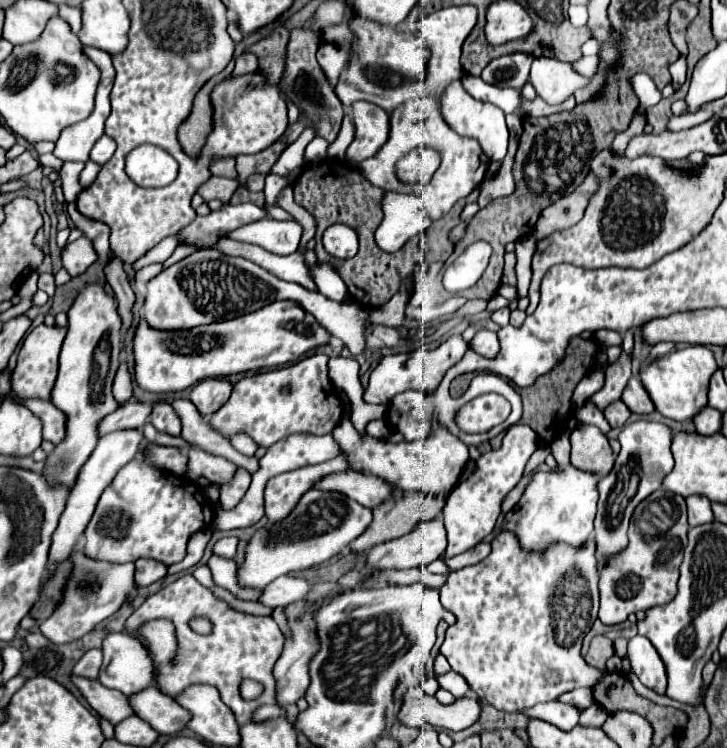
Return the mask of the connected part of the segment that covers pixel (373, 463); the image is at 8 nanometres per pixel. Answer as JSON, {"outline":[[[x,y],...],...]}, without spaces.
{"outline":[[[342,418],[338,426],[332,430],[334,442],[340,448],[340,454],[346,458],[350,470],[372,474],[382,478],[386,484],[402,488],[402,490],[422,490],[432,494],[452,492],[458,484],[458,474],[462,474],[462,466],[468,462],[468,448],[454,434],[436,428],[430,438],[422,442],[386,442],[372,438],[368,434],[360,434],[350,418]]]}

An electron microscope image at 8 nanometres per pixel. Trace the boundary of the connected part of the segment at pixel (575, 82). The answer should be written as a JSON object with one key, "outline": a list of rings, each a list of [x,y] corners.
{"outline":[[[534,58],[530,68],[532,84],[538,96],[546,104],[560,104],[574,94],[576,88],[584,86],[588,78],[576,74],[568,62],[554,58]]]}

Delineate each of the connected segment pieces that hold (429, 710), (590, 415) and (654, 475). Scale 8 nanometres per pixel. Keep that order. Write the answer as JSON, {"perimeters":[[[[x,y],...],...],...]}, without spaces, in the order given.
{"perimeters":[[[[410,686],[404,694],[404,702],[396,714],[404,726],[420,728],[420,722],[428,726],[446,728],[452,732],[472,726],[480,716],[480,704],[476,694],[456,698],[452,704],[440,704],[434,696],[428,696],[422,686]]],[[[586,400],[586,404],[584,404],[582,408],[578,408],[578,410],[574,412],[574,416],[576,416],[580,422],[584,422],[584,424],[594,424],[594,426],[598,426],[604,434],[610,430],[604,414],[602,414],[590,400]]],[[[650,420],[630,422],[622,428],[618,440],[622,444],[622,450],[616,456],[614,468],[602,478],[602,482],[598,486],[600,500],[598,500],[594,532],[596,532],[596,544],[598,544],[596,558],[598,558],[600,566],[602,566],[602,562],[606,562],[606,558],[610,558],[610,554],[616,554],[618,550],[626,548],[626,542],[628,542],[626,532],[628,532],[628,522],[630,522],[634,508],[646,496],[650,496],[654,490],[658,490],[662,486],[662,480],[674,466],[672,452],[670,452],[672,430],[670,430],[670,426],[666,426],[662,422],[650,422]]]]}

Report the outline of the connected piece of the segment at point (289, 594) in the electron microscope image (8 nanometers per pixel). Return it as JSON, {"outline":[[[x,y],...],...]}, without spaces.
{"outline":[[[282,576],[274,582],[270,582],[262,594],[260,594],[260,604],[276,608],[276,606],[288,606],[300,598],[306,596],[310,590],[310,582],[304,578],[292,578],[292,576]]]}

